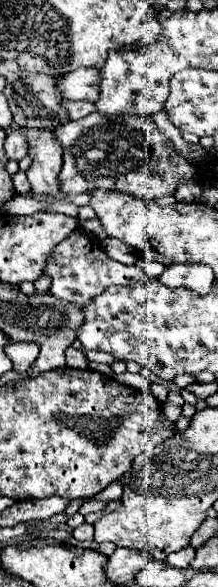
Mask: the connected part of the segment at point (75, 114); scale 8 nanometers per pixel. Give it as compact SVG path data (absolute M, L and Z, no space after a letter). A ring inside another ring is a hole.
M64 101L62 107L66 109L70 119L80 119L90 115L90 111L94 111L94 103L88 103L88 101Z

